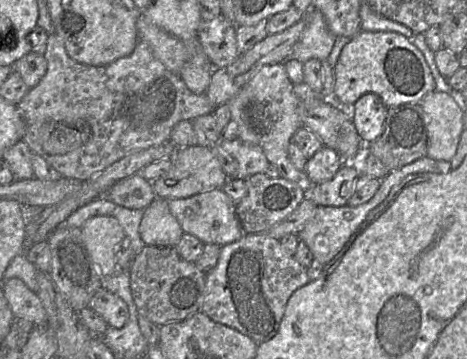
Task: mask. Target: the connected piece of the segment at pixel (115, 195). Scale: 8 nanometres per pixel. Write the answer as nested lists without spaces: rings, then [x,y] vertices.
[[[140,174],[117,181],[102,197],[133,210],[146,209],[156,198],[151,182]]]

